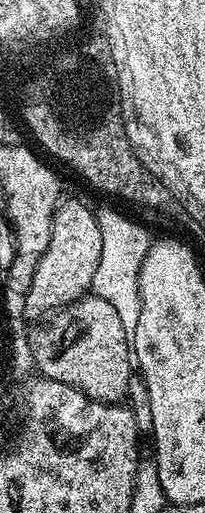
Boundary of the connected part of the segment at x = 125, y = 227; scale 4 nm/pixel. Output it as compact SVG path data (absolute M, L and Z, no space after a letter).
M116 209L95 210L98 227L102 231L102 259L98 259L98 271L94 271L91 292L95 296L106 299L118 310L122 318L122 327L131 335L138 327L140 314L140 292L138 291L138 275L142 263L148 254L150 236L136 221L123 217Z

